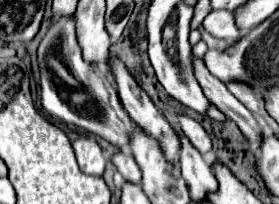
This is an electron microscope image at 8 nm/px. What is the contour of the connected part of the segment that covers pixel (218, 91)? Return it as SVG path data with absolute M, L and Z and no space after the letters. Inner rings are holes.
M191 54L191 62L195 68L195 78L199 78L199 86L203 88L203 94L207 96L209 102L213 102L227 118L231 118L239 130L243 132L245 138L251 138L253 144L259 144L261 140L261 126L257 124L257 120L253 118L253 114L227 90L227 86L219 80L215 80L215 76L211 76L211 72L207 72L207 66L201 58L197 58L195 54Z

